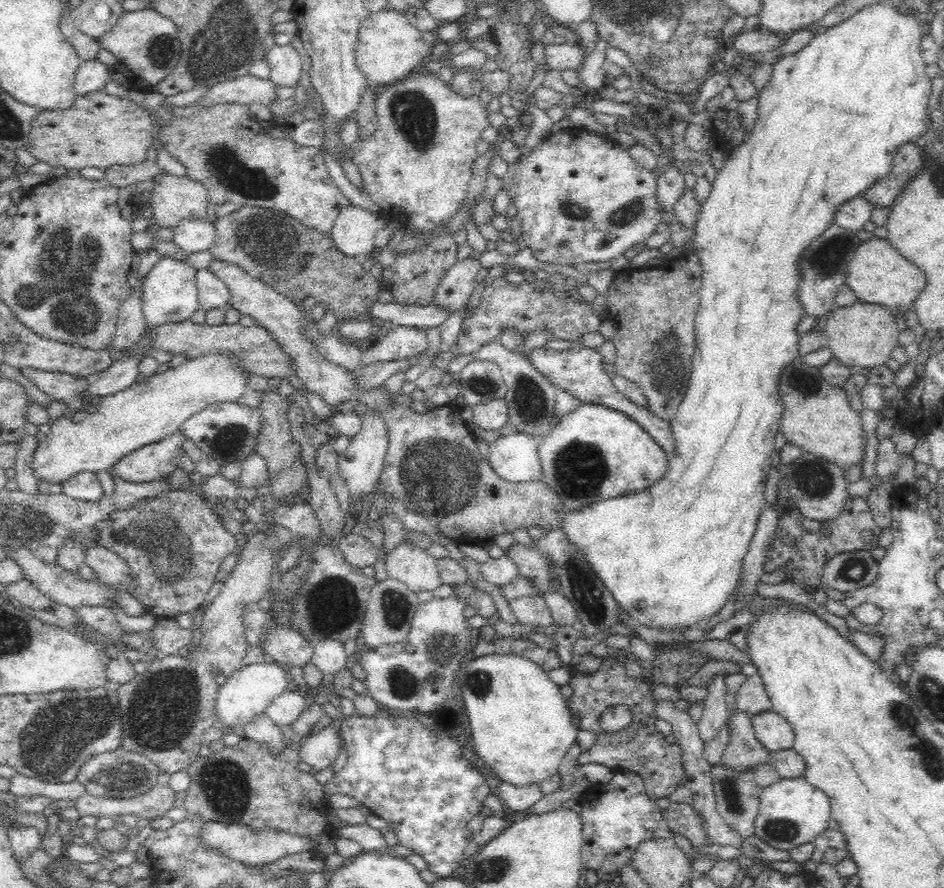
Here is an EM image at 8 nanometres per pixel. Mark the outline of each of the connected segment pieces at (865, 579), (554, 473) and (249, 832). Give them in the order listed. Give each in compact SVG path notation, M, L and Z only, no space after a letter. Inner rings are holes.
M868 550L852 551L828 560L822 570L821 582L823 586L848 592L872 584L877 574L877 560Z
M582 404L558 420L552 430L543 436L539 459L543 482L556 493L565 512L580 510L612 496L644 492L660 482L669 467L664 449L635 420L616 409L592 404Z
M207 822L201 831L201 838L204 845L218 850L218 853L224 853L232 860L256 866L273 864L278 858L298 854L298 852L313 851L318 847L312 848L308 837L293 836L282 830L256 832L244 824L229 824L228 822Z

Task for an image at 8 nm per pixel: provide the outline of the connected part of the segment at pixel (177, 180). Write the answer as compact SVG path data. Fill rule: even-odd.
M163 172L152 178L154 186L150 192L156 228L173 230L182 220L202 219L207 215L208 192L206 187L187 175L174 176Z

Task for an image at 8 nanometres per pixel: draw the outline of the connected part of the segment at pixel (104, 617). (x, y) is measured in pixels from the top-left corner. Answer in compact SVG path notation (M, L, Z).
M86 605L75 608L75 613L78 618L83 619L86 625L98 630L98 633L102 633L106 639L122 641L125 632L120 627L112 609L108 609L104 605L93 607Z

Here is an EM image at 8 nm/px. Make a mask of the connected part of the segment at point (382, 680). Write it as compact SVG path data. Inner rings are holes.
M453 595L445 599L434 597L428 602L419 604L404 644L396 642L369 650L360 649L357 661L366 672L364 680L366 694L371 696L378 706L398 714L413 715L415 712L421 712L425 716L430 716L436 713L444 700L452 694L452 685L456 682L459 668L471 659L471 648L476 632L469 626L468 618L464 616L466 607L468 606L463 600Z

